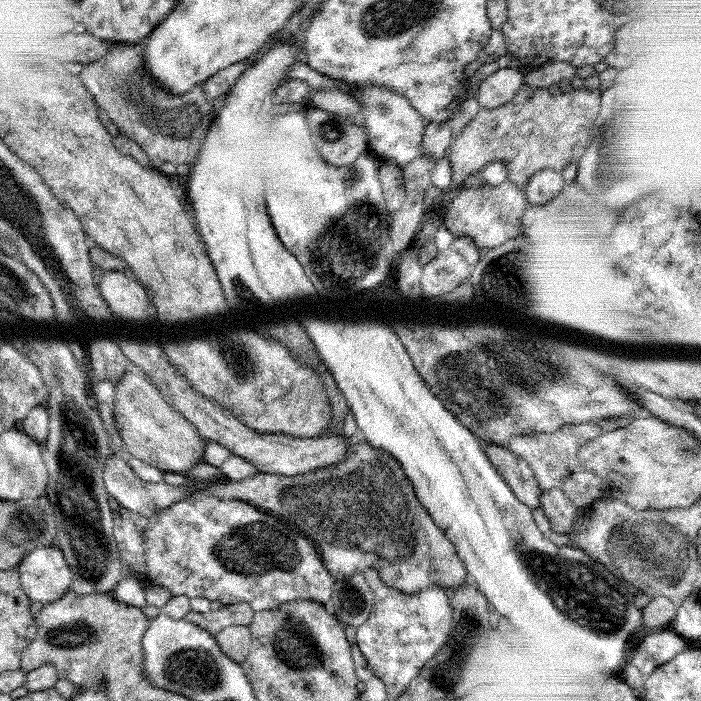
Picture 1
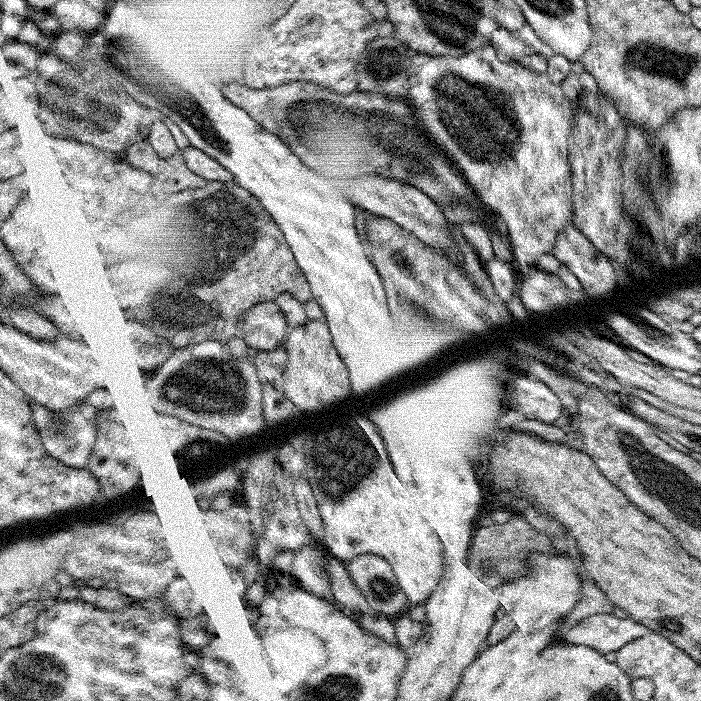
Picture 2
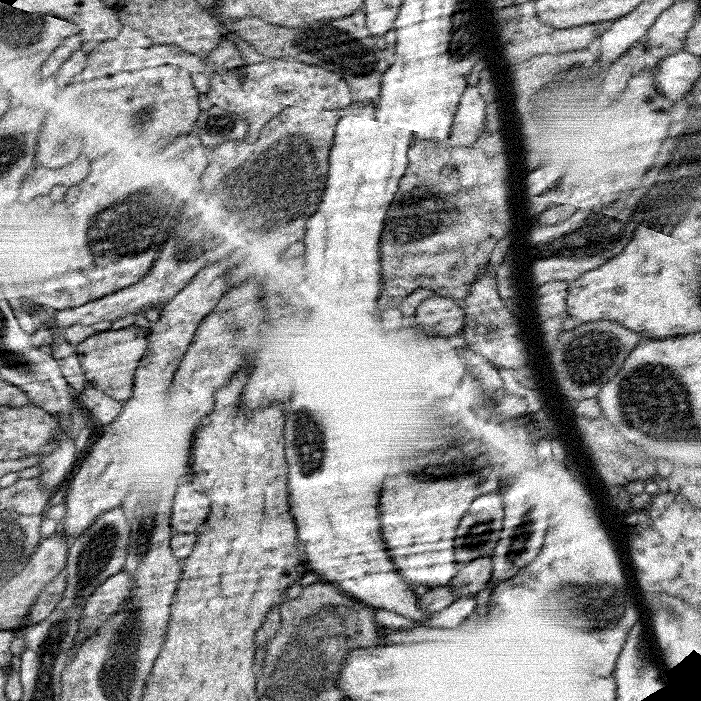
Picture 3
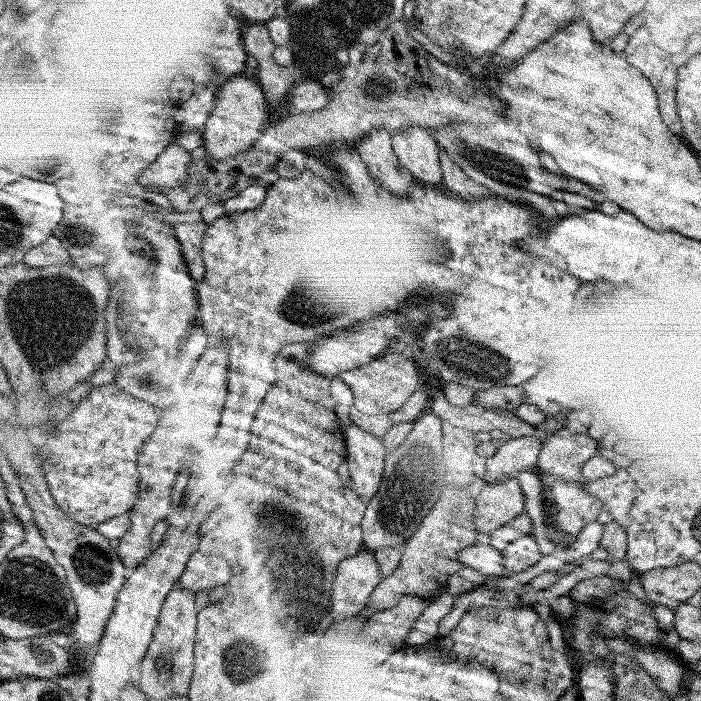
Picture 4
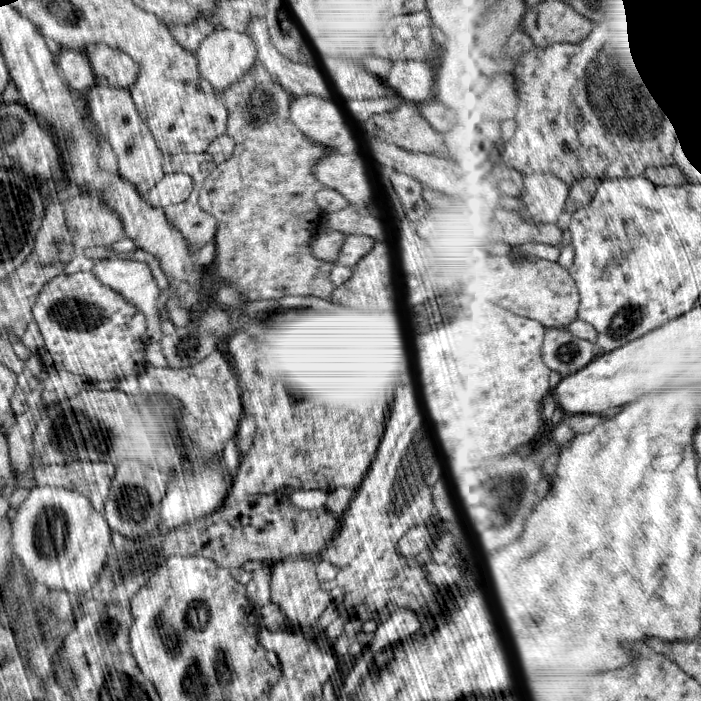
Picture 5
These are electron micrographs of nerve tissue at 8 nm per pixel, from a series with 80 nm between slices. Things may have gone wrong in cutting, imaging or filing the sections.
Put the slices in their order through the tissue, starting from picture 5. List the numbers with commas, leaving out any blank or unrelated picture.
5, 4, 2, 1, 3

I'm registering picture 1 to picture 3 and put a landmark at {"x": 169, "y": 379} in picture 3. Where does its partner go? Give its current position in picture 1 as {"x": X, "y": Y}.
{"x": 189, "y": 376}

